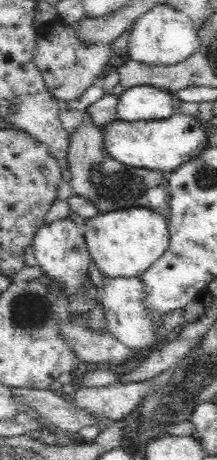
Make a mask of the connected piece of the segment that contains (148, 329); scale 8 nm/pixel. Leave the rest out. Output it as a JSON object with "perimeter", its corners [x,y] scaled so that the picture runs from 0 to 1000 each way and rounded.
{"perimeter":[[[599,600],[599,604],[475,604],[479,622],[461,628],[465,659],[484,674],[484,689],[498,693],[498,722],[558,743],[581,757],[677,767],[687,761],[728,754],[756,741],[719,733],[714,700],[687,700],[691,683],[673,683],[673,670],[654,670],[664,657],[664,628],[650,604]]]}

